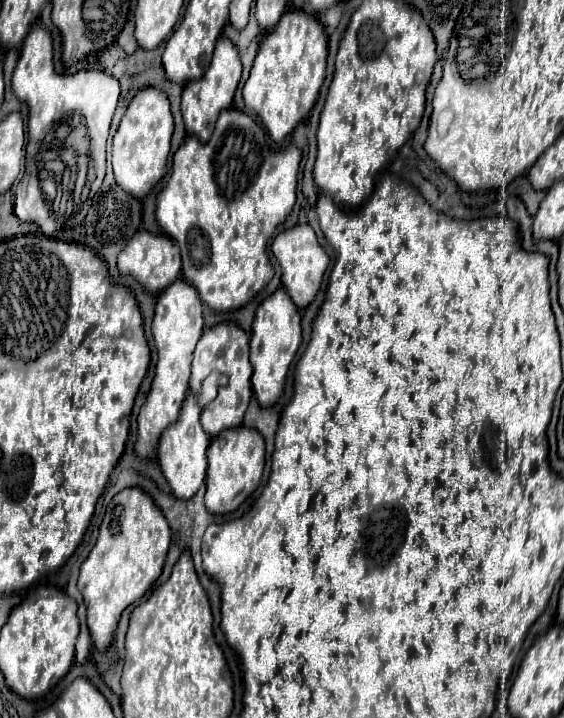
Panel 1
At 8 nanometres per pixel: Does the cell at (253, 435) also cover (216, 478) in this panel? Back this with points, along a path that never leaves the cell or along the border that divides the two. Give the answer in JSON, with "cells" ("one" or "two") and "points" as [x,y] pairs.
{"cells":"one","points":[[234,457]]}

